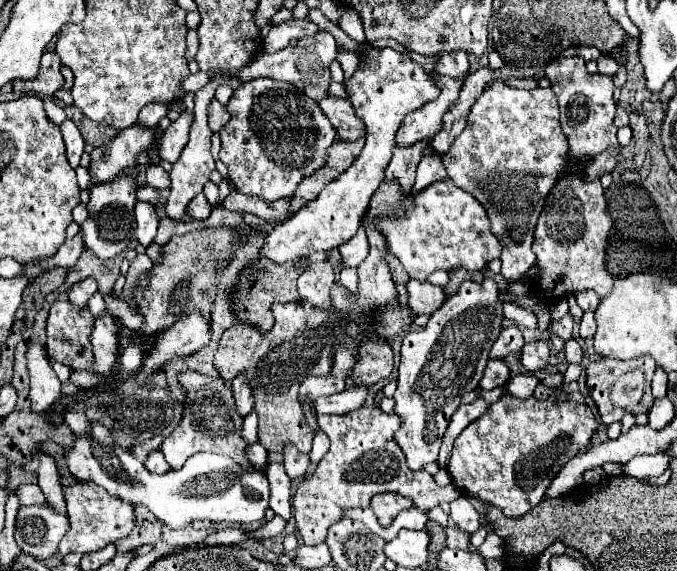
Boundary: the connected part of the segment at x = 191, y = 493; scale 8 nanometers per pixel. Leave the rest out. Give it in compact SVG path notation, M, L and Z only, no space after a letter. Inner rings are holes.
M93 423L91 439L77 437L75 445L65 453L69 471L79 481L91 481L107 489L113 497L121 497L133 507L147 507L163 525L171 529L183 529L193 521L209 519L213 523L251 523L261 521L269 507L269 485L259 469L243 471L235 461L217 453L197 453L183 469L167 473L151 473L137 461L131 451L111 443L109 429L101 423Z

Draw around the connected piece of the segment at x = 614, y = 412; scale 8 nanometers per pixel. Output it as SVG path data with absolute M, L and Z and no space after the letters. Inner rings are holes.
M651 357L617 361L617 359L597 359L587 367L587 385L591 389L591 397L599 407L601 421L611 425L621 421L625 413L647 413L651 409L651 377L655 371L655 361Z

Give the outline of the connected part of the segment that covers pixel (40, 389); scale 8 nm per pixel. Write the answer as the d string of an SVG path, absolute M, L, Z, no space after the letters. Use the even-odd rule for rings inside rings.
M31 345L31 349L27 351L27 367L31 375L31 411L43 413L55 403L55 399L59 399L61 381L51 369L49 357L41 345Z

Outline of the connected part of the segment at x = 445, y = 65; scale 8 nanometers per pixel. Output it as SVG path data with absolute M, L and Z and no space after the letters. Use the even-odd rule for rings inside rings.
M445 53L445 55L441 55L435 71L443 73L443 75L449 75L453 79L465 77L469 73L467 53Z

